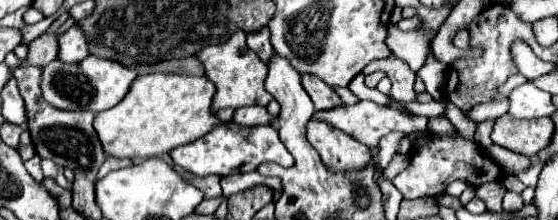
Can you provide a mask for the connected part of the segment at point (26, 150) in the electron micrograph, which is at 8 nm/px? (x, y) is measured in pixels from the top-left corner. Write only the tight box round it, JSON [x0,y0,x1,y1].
[19,129,35,161]

